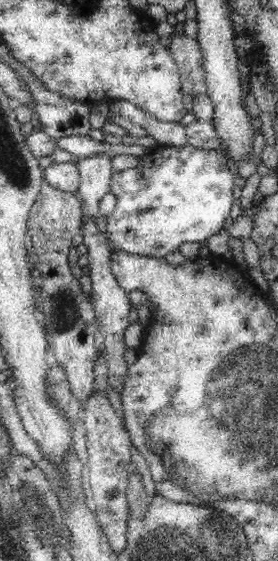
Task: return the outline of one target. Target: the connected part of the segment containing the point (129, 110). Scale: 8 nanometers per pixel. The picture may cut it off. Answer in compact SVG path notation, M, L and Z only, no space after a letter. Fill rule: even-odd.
M126 100L112 101L110 108L113 112L128 118L134 124L139 124L146 130L148 136L155 139L160 146L188 145L186 129L181 123L162 122L154 115Z

